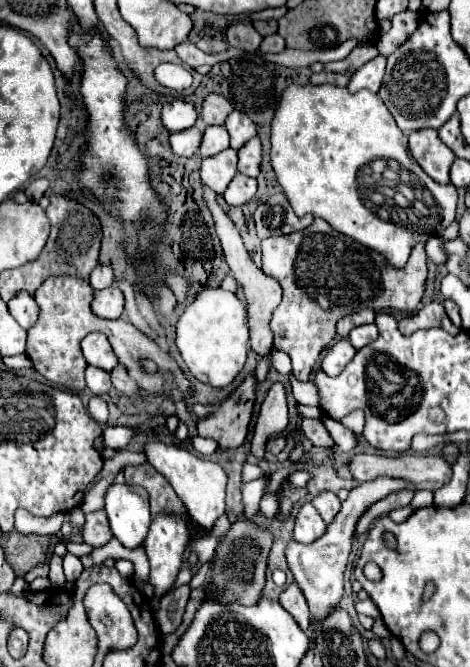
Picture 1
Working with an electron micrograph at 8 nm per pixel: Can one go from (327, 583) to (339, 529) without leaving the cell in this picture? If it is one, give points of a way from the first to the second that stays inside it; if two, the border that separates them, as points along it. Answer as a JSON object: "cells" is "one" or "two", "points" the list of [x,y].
{"cells":"one","points":[[319,549]]}

